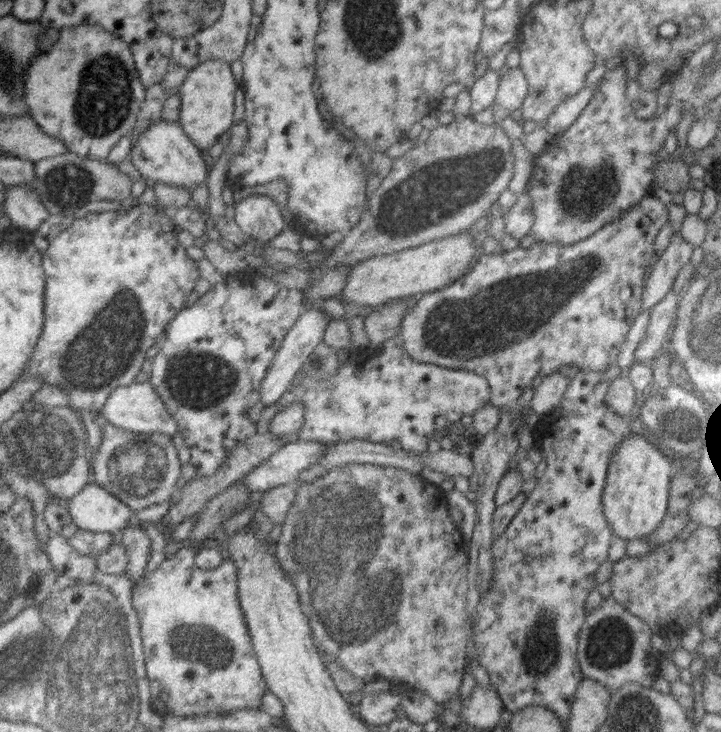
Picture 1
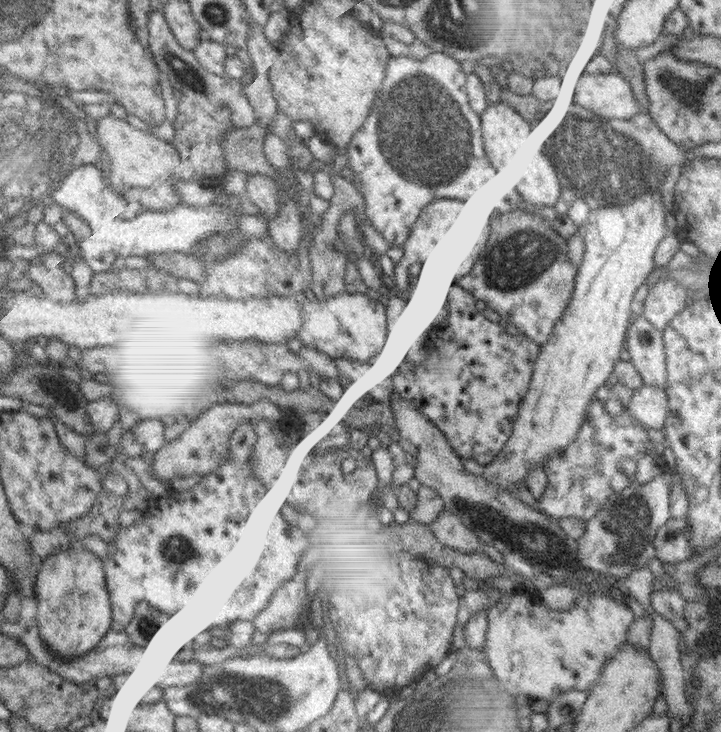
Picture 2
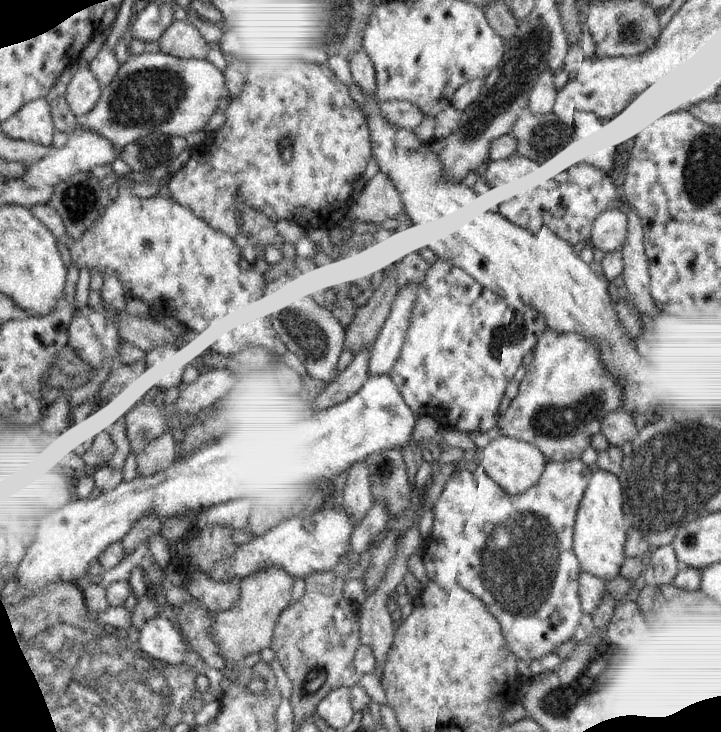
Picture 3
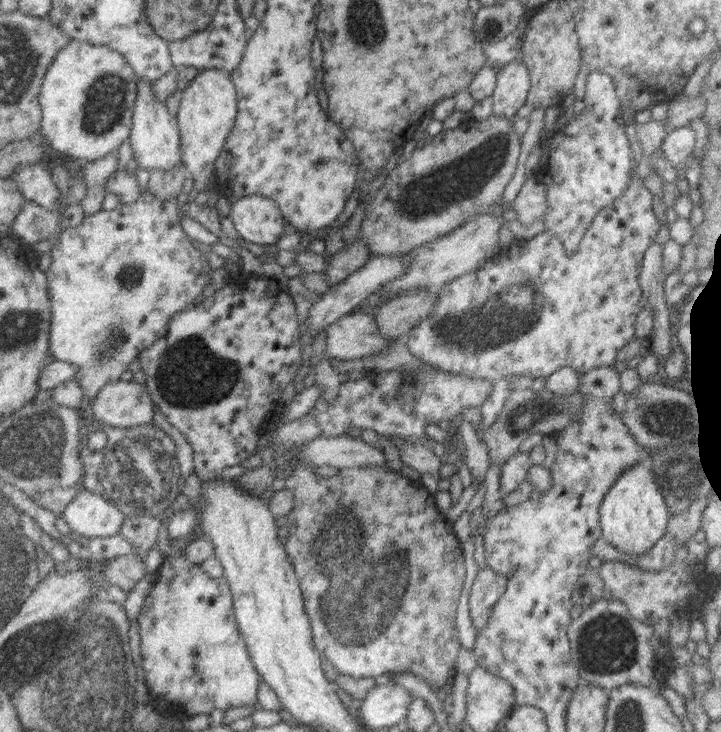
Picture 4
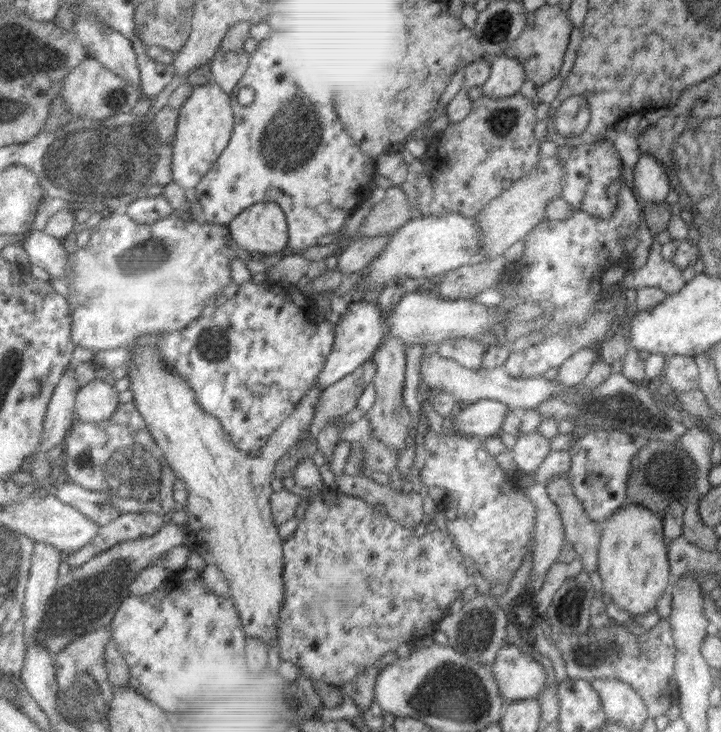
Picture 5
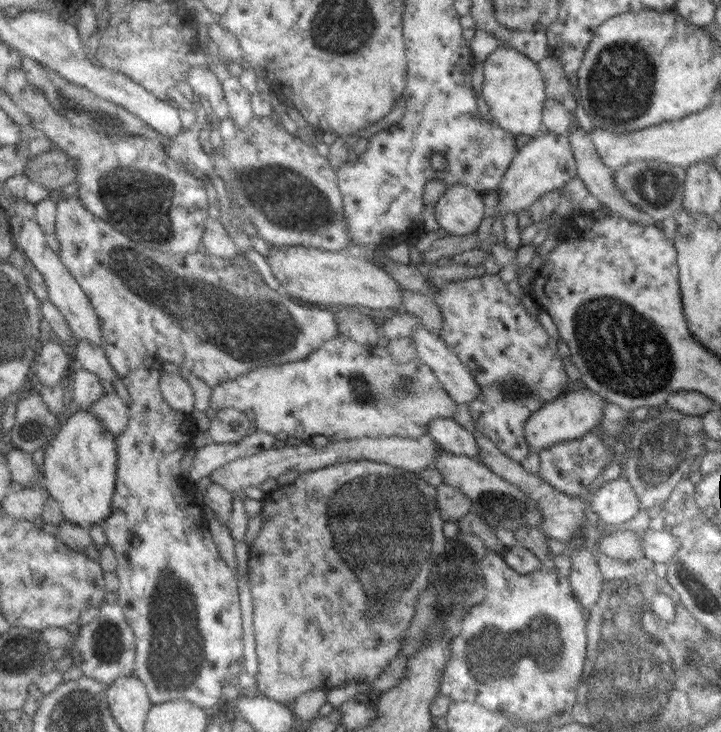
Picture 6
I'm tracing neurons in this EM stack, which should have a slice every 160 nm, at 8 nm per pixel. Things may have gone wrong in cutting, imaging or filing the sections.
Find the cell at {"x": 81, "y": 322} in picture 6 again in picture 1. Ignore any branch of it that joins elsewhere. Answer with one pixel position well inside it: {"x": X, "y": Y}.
{"x": 678, "y": 254}

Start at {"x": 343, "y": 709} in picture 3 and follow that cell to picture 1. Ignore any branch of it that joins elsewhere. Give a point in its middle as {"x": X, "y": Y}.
{"x": 514, "y": 88}

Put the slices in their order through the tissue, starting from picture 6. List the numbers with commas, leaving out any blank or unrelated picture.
6, 1, 4, 5, 3, 2

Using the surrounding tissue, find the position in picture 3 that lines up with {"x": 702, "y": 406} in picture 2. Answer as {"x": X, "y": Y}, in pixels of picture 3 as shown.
{"x": 672, "y": 212}

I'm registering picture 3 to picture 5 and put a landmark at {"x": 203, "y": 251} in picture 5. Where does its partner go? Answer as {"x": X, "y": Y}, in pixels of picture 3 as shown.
{"x": 556, "y": 418}

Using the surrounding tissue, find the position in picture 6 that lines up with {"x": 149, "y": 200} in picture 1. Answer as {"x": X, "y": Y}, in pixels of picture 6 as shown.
{"x": 571, "y": 200}

